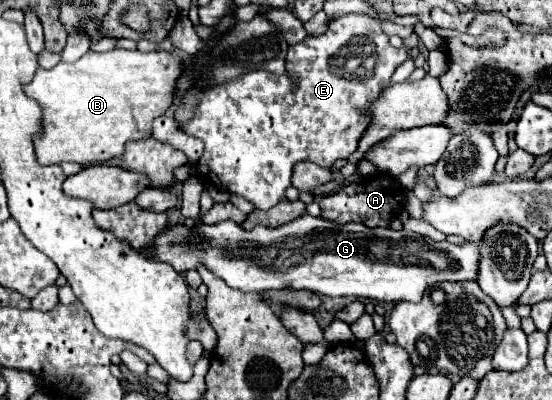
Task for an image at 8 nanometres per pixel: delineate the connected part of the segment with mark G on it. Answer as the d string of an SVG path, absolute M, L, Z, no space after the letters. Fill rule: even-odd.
M304 214L304 216L300 216L300 218L296 218L296 220L292 220L292 222L288 222L288 224L284 224L284 226L278 226L278 228L266 228L266 226L256 226L256 228L252 228L250 232L248 230L244 230L242 226L238 226L236 222L232 222L232 220L226 220L226 222L218 222L218 224L214 224L214 226L206 226L204 222L200 222L200 224L194 224L194 228L186 228L184 224L174 224L174 226L168 226L166 230L162 230L158 236L156 236L156 240L150 244L150 246L144 246L144 248L140 248L138 250L144 258L148 258L148 260L156 260L156 262L166 262L166 264L170 264L176 272L180 272L180 274L184 274L184 272L188 272L188 270L196 270L200 264L202 266L206 266L212 274L216 274L218 278L222 278L228 286L232 286L232 288L236 288L236 290L242 290L242 292L266 292L266 290L282 290L282 288L288 288L288 290L310 290L310 292L314 292L314 294L320 294L320 296L356 296L356 298L372 298L372 300L380 300L380 302L418 302L420 298L422 298L422 294L424 294L424 290L428 288L428 286L432 286L432 284L436 284L436 282L444 282L444 280L450 280L450 282L460 282L460 280L474 280L476 278L476 272L478 272L478 244L472 244L472 242L466 242L466 244L462 244L462 246L454 246L454 244L450 244L450 242L432 242L430 238L424 238L424 236L420 236L420 234L414 234L414 232L406 232L406 230L392 230L392 228L368 228L366 224L360 224L360 222L348 222L348 224L334 224L334 220L326 220L326 218L312 218L310 214ZM420 238L434 250L434 252L438 252L438 254L442 254L444 256L444 260L446 260L446 268L434 268L432 264L430 266L424 266L424 264L414 264L414 262L410 262L408 260L408 256L410 254L414 254L414 252L410 252L410 250L414 250L414 244L420 244Z

